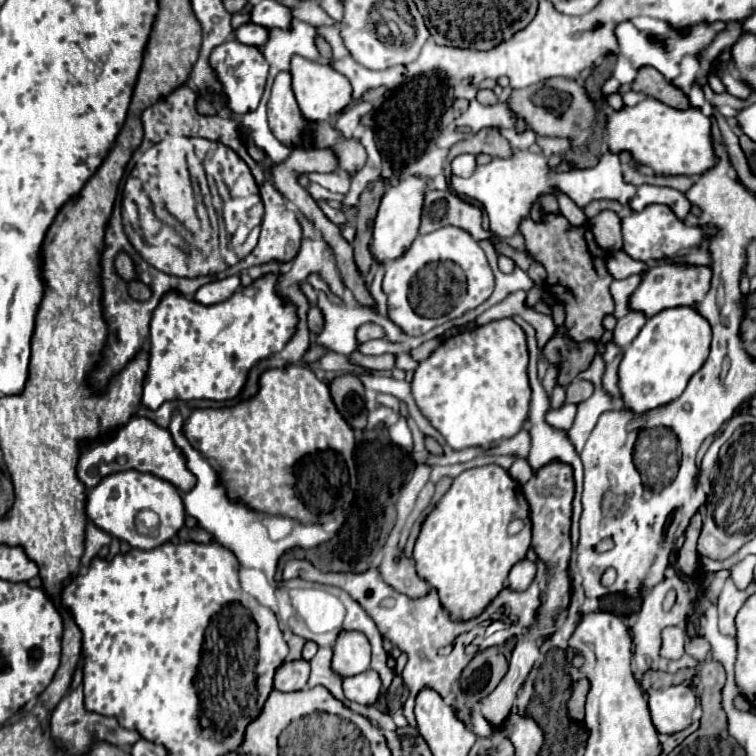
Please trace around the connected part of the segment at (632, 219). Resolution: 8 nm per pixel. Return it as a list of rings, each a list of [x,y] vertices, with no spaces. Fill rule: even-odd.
[[[649,205],[641,213],[629,213],[621,219],[623,251],[643,263],[653,263],[653,261],[667,261],[675,257],[681,249],[689,247],[699,247],[701,241],[713,237],[717,233],[713,227],[691,227],[685,225],[681,219],[675,217],[675,213],[667,205]]]

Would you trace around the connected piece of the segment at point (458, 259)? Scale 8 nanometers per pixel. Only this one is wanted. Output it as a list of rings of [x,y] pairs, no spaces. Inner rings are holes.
[[[441,227],[433,233],[427,233],[427,235],[419,235],[413,245],[401,255],[397,257],[397,261],[387,261],[385,263],[385,277],[383,277],[383,291],[387,293],[389,297],[389,307],[387,307],[387,315],[389,319],[407,335],[425,335],[427,331],[431,331],[435,325],[441,325],[449,319],[455,319],[455,317],[461,317],[465,311],[469,309],[475,309],[477,305],[481,305],[491,293],[493,293],[493,273],[491,273],[491,267],[487,263],[487,257],[483,253],[483,249],[479,247],[479,243],[463,229],[459,227]],[[443,259],[451,259],[453,263],[457,263],[463,273],[465,273],[465,283],[467,283],[467,289],[465,289],[465,295],[463,295],[463,301],[453,307],[449,313],[437,317],[437,319],[429,319],[429,317],[421,317],[417,315],[411,305],[409,305],[409,281],[411,277],[421,269],[425,267],[427,263],[431,261],[443,261]]]

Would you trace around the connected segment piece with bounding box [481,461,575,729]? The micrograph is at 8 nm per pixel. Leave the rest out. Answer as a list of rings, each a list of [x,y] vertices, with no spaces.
[[[551,461],[545,467],[533,471],[533,477],[523,485],[523,495],[529,501],[531,507],[531,523],[533,523],[533,549],[539,555],[539,559],[549,567],[549,577],[547,577],[547,589],[545,589],[545,599],[541,601],[535,623],[527,633],[517,641],[511,661],[509,661],[509,671],[501,679],[495,691],[491,691],[487,697],[481,699],[481,713],[483,717],[495,727],[501,729],[503,723],[509,719],[511,709],[515,707],[517,691],[525,683],[529,671],[533,669],[535,661],[541,655],[541,645],[557,631],[557,621],[561,613],[565,611],[563,607],[563,597],[569,593],[569,563],[571,563],[571,503],[575,495],[575,481],[573,481],[573,469],[567,463],[561,461]]]

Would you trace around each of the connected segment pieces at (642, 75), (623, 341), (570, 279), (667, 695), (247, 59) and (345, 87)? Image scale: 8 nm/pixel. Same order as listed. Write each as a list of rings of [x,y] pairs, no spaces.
[[[653,67],[639,69],[639,73],[633,81],[633,91],[641,91],[653,99],[659,99],[661,103],[665,103],[669,107],[675,107],[675,109],[689,107],[687,95],[681,89],[677,89],[673,83],[665,81],[665,77],[661,73],[657,73],[657,69],[653,69]]]
[[[629,311],[623,319],[617,321],[617,327],[615,327],[615,331],[613,331],[613,335],[615,335],[613,341],[615,341],[617,345],[621,345],[621,347],[629,345],[629,343],[639,335],[639,331],[641,331],[643,325],[645,325],[645,321],[647,321],[645,313],[633,313],[633,311]]]
[[[545,213],[541,221],[525,217],[525,221],[521,221],[519,233],[525,237],[527,253],[547,269],[545,279],[547,291],[565,307],[567,339],[573,339],[575,343],[583,341],[599,343],[605,331],[601,321],[605,315],[613,313],[613,299],[609,293],[613,277],[607,271],[605,253],[601,253],[597,247],[591,249],[591,245],[597,245],[591,227],[589,225],[573,227],[563,215]]]
[[[675,685],[649,695],[649,711],[659,733],[677,733],[691,723],[695,693],[689,685]]]
[[[229,39],[223,45],[219,45],[217,49],[213,49],[211,67],[217,71],[217,75],[219,75],[221,83],[223,83],[223,93],[229,99],[229,109],[235,115],[241,117],[243,113],[257,109],[259,99],[261,99],[263,89],[265,89],[267,71],[269,71],[269,63],[265,61],[259,47],[239,43],[237,39]]]
[[[295,55],[291,59],[291,77],[293,77],[293,93],[297,97],[301,113],[309,121],[327,121],[351,103],[349,79],[345,75],[337,73],[331,65],[319,65],[315,61]]]

